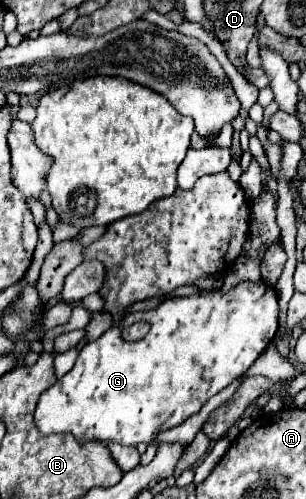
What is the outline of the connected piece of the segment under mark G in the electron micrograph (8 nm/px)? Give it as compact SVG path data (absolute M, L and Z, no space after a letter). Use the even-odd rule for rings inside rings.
M240 281L230 291L208 291L190 297L166 299L150 311L126 315L120 325L110 327L100 339L82 347L76 365L50 389L46 389L38 401L34 421L38 429L48 433L72 433L78 443L86 441L118 441L122 445L150 445L164 429L180 425L184 419L200 411L200 407L224 389L232 379L244 375L260 353L272 343L276 335L278 319L278 293L266 283ZM144 319L150 323L150 331L144 339L128 343L120 337L122 327L132 321Z

